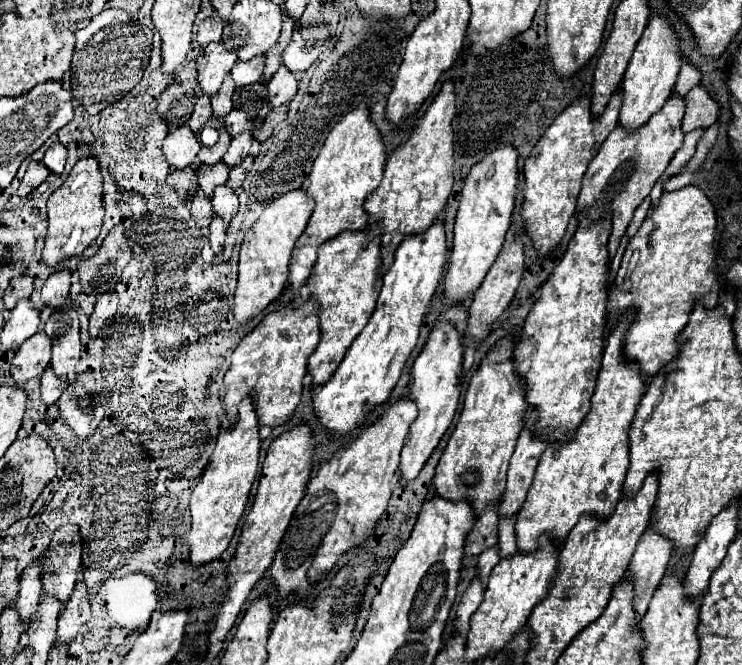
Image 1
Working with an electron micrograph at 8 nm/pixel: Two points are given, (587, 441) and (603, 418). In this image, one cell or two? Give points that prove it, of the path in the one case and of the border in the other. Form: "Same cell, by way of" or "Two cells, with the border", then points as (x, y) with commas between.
Same cell, by way of (600, 436)

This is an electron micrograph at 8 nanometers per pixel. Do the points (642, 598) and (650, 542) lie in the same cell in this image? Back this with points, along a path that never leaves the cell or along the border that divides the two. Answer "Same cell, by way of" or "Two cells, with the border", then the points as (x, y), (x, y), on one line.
Same cell, by way of (654, 577)

